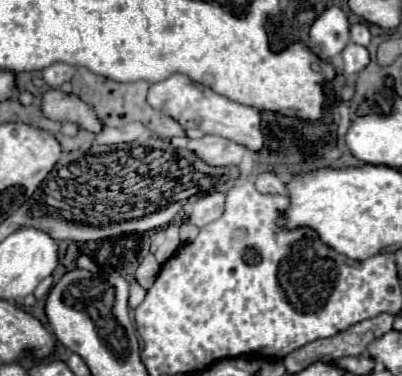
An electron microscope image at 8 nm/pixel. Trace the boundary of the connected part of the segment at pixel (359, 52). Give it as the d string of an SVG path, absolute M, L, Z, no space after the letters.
M348 43L346 49L342 51L342 61L344 61L344 67L342 67L344 73L354 75L354 73L360 73L370 63L370 53L362 45Z

